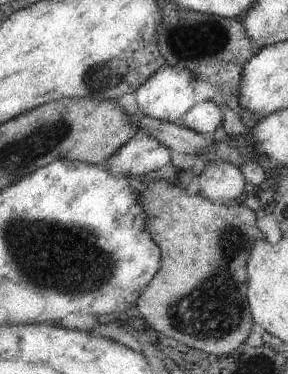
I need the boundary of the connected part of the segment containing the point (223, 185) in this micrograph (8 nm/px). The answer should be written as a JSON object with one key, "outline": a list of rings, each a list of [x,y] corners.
{"outline":[[[209,161],[197,176],[199,193],[216,203],[238,203],[245,185],[236,165],[224,161]]]}

